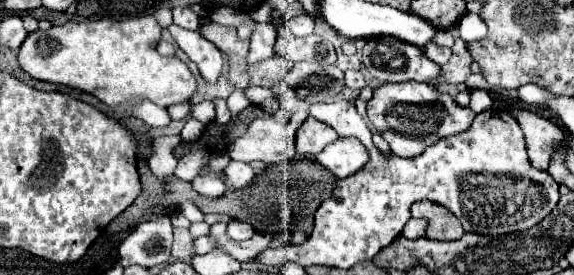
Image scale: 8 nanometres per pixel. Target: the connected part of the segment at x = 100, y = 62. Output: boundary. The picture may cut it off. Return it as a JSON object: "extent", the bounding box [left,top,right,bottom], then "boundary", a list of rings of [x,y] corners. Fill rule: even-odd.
{"extent":[19,16,197,108],"boundary":[[[134,16],[123,20],[100,18],[96,20],[70,21],[63,26],[53,26],[49,30],[37,30],[27,36],[19,48],[19,66],[37,80],[47,80],[63,86],[73,86],[97,96],[107,106],[117,106],[133,98],[149,98],[153,104],[169,108],[173,104],[189,102],[197,90],[197,82],[189,68],[177,58],[165,58],[157,52],[157,42],[161,40],[161,26],[153,16]]]}

